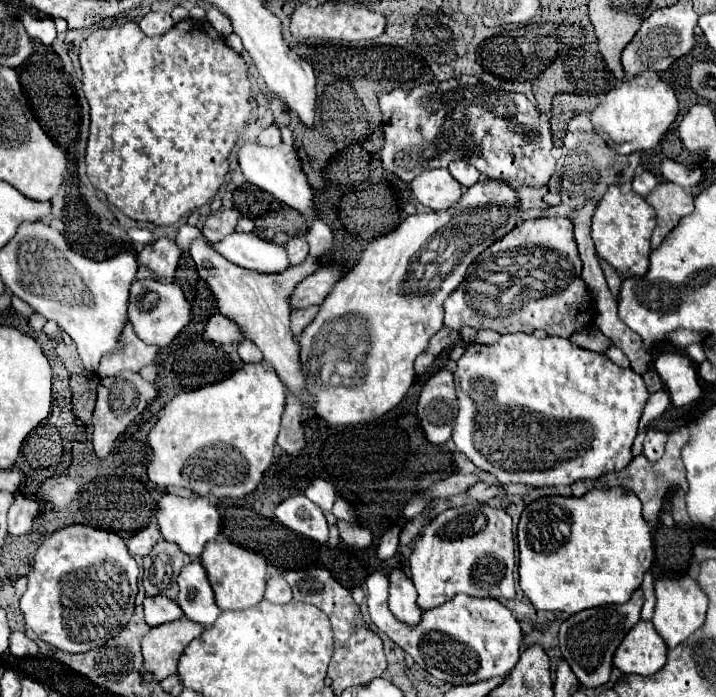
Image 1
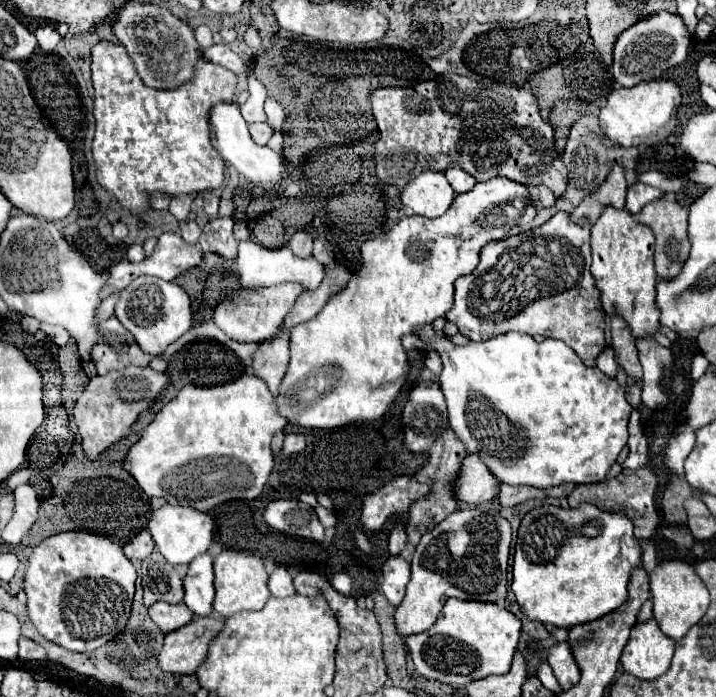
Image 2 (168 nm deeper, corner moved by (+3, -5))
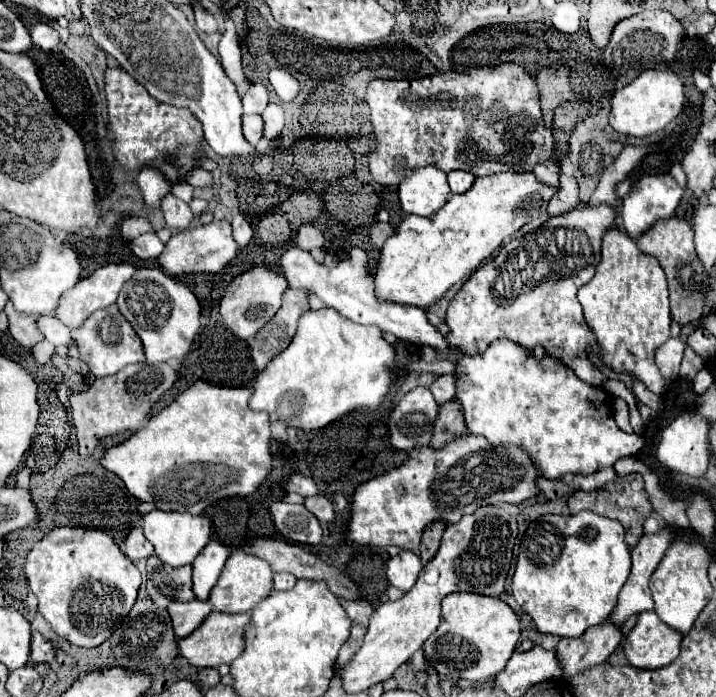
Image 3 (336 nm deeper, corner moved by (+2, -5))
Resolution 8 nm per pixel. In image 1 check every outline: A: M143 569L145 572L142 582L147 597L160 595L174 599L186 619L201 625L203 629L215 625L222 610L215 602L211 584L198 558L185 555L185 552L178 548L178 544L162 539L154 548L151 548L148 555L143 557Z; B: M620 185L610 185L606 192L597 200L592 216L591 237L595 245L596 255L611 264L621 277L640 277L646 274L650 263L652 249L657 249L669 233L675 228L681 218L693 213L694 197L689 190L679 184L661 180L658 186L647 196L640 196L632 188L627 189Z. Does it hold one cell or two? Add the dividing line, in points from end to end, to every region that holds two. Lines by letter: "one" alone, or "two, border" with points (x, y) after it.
A: two, border (193, 558), (176, 576), (178, 587), (176, 599)
B: two, border (644, 197), (654, 210), (657, 220), (649, 238), (651, 249)

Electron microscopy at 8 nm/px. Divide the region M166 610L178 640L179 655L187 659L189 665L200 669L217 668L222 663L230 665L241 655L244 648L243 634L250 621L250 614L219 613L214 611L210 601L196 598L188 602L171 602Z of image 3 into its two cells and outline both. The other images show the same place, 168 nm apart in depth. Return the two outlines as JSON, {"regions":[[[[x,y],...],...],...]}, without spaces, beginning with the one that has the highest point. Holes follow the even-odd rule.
{"regions":[[[[196,598],[188,602],[171,602],[166,610],[177,639],[193,633],[205,617],[214,611],[210,601],[200,601]]],[[[212,611],[193,633],[190,633],[187,637],[177,639],[180,657],[187,659],[189,665],[194,665],[200,669],[217,668],[222,663],[230,665],[243,651],[243,634],[246,632],[249,621],[250,614],[247,613],[226,614]]]]}

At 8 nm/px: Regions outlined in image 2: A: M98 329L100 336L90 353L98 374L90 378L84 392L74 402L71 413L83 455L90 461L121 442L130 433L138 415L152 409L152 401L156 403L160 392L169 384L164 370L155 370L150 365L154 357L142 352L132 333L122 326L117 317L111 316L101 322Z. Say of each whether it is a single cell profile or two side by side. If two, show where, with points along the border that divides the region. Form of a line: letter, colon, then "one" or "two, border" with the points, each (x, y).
A: two, border (149, 365), (138, 366), (136, 364), (129, 364), (105, 374), (97, 375)

